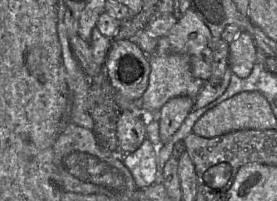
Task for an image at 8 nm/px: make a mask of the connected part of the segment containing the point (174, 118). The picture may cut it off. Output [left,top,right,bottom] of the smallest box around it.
[159,96,195,143]

